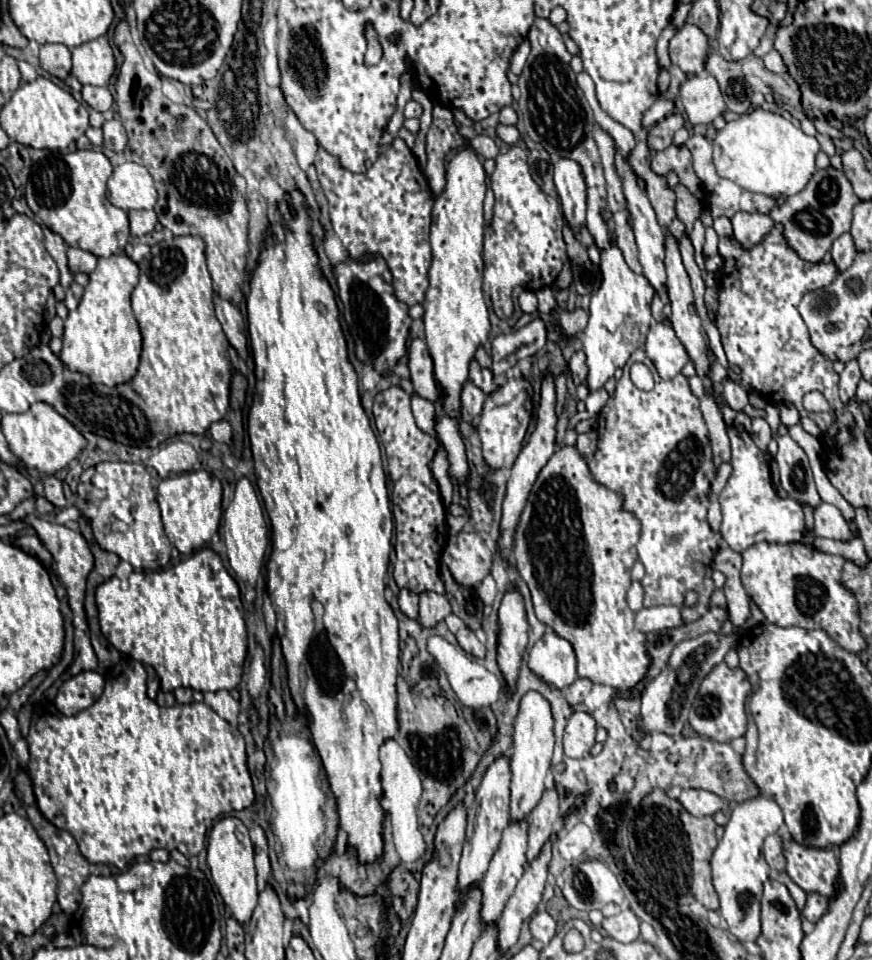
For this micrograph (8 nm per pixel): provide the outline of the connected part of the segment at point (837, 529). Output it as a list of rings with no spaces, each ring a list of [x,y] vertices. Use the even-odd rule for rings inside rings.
[[[821,503],[815,507],[815,529],[813,533],[817,537],[829,537],[829,539],[851,539],[851,531],[847,527],[845,517],[835,505]]]

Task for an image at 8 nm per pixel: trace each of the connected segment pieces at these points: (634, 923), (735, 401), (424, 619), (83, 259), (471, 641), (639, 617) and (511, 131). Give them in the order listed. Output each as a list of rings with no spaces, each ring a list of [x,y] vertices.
[[[629,909],[621,911],[615,917],[603,919],[603,925],[601,927],[607,931],[607,935],[611,935],[619,943],[633,943],[633,941],[637,941],[641,937],[639,919]]]
[[[725,379],[723,387],[725,387],[725,391],[723,391],[725,401],[731,405],[731,409],[741,411],[749,403],[749,395],[747,395],[747,391],[739,383],[735,383],[731,379]]]
[[[433,591],[419,595],[419,623],[427,629],[435,627],[451,613],[451,605],[445,595],[437,595]]]
[[[69,247],[67,251],[69,257],[69,267],[73,273],[93,273],[97,267],[97,257],[89,251],[83,251],[79,247]]]
[[[461,627],[461,629],[455,633],[455,637],[457,637],[457,643],[459,643],[461,649],[465,649],[467,653],[471,653],[471,655],[475,655],[475,657],[485,657],[485,645],[477,641],[475,633],[473,633],[469,627]]]
[[[645,607],[635,615],[635,623],[637,629],[643,633],[685,625],[679,607]]]
[[[497,125],[497,135],[499,135],[505,143],[509,143],[509,145],[515,145],[515,143],[521,139],[521,135],[519,135],[516,126]]]

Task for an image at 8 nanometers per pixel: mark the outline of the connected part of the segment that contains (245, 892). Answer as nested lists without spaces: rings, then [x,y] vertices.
[[[237,817],[221,819],[211,829],[207,843],[207,863],[211,870],[211,878],[215,881],[225,905],[231,909],[233,919],[241,925],[247,925],[255,907],[257,907],[257,881],[255,881],[255,863],[253,863],[253,843],[249,839],[247,827]]]

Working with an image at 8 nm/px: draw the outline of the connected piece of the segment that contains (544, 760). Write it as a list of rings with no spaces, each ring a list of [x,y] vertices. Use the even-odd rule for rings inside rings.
[[[529,691],[519,705],[519,715],[513,735],[513,755],[511,755],[511,823],[523,821],[541,801],[545,791],[545,779],[551,769],[553,757],[553,717],[549,703],[535,691]]]

